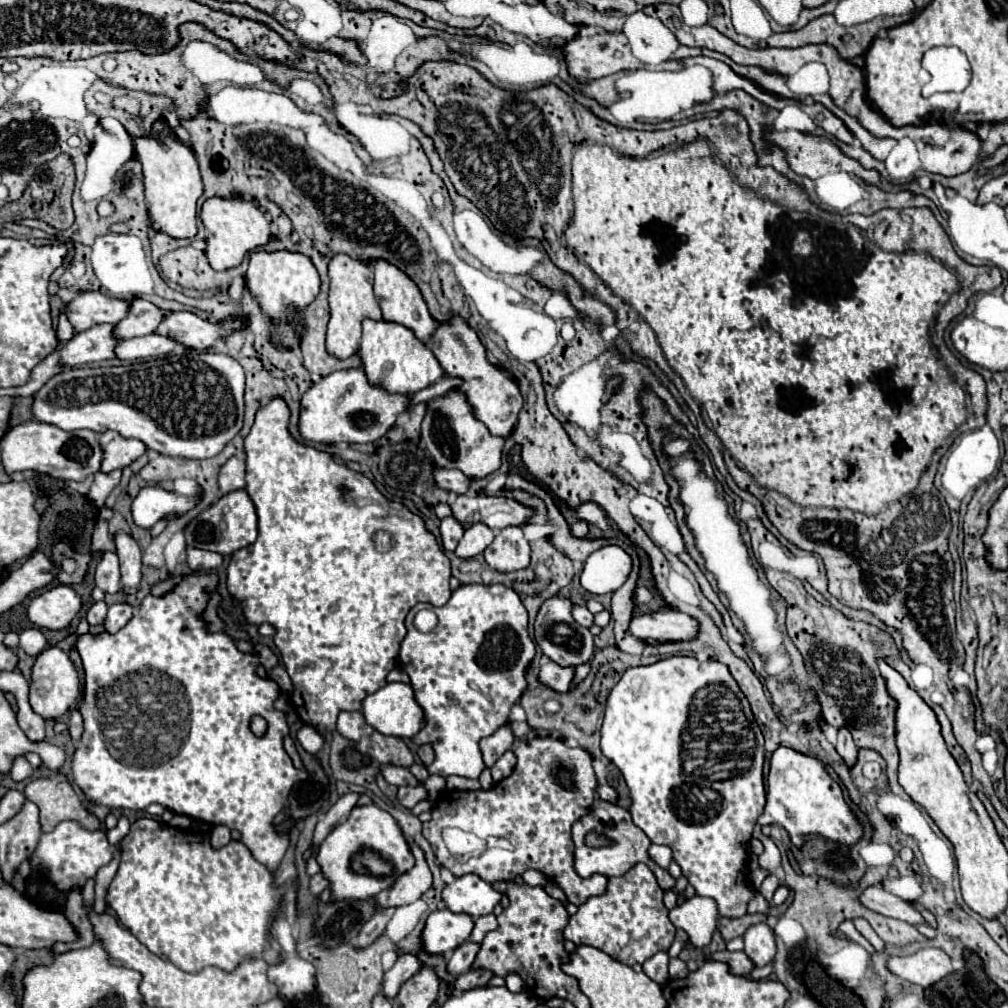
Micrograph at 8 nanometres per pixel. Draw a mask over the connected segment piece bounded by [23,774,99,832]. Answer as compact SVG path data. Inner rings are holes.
M63 774L31 780L25 786L23 794L29 802L37 804L41 812L39 820L43 832L51 832L63 820L75 820L85 830L99 828L99 820L81 806L81 800Z

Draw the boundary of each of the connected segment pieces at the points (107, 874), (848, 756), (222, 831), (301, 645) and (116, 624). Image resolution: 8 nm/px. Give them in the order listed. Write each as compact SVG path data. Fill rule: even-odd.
M117 848L117 850L113 852L113 860L111 860L105 868L101 868L101 872L97 872L97 876L95 876L95 904L93 904L93 910L95 910L95 912L103 912L103 910L107 908L105 894L107 894L107 888L109 888L115 872L117 872L117 868L119 868L119 854L121 854L121 852L119 852L119 848Z
M847 728L839 730L839 734L837 734L837 752L843 758L843 762L847 764L847 768L851 768L857 762L857 748L855 748Z
M215 826L211 832L211 846L213 848L221 848L225 844L231 842L231 830L225 826Z
M271 400L269 404L265 404L265 408L259 408L255 424L253 424L249 436L245 438L247 494L251 496L255 510L257 510L257 532L259 532L259 536L257 536L255 544L251 544L249 548L243 548L231 556L231 562L227 566L227 590L235 598L237 606L241 608L243 620L247 624L261 626L263 622L267 622L275 628L273 642L281 654L281 660L285 664L285 670L287 670L287 674L293 682L293 690L295 690L291 694L291 706L295 706L293 710L297 712L297 716L301 718L303 724L309 724L317 732L325 734L325 732L335 730L335 722L337 722L339 712L359 710L361 700L365 700L365 696L377 692L377 688L383 688L387 684L385 676L387 676L387 672L391 672L397 666L399 646L401 646L401 640L405 638L405 632L407 632L405 624L403 624L407 612L419 602L443 606L449 600L449 596L451 596L451 588L449 588L451 564L449 564L449 558L439 548L435 536L431 532L427 532L423 520L417 514L411 514L399 502L389 502L387 498L383 498L369 478L349 470L343 462L337 462L333 456L319 452L311 446L301 446L297 440L291 438L287 424L289 424L289 408L285 408L285 402L283 400ZM359 498L367 498L369 502L365 506L361 506L361 504L357 504ZM379 532L385 532L391 538L385 548L377 548L377 534Z
M113 604L107 612L107 618L103 622L105 632L115 634L119 632L127 622L131 620L131 606L129 604Z

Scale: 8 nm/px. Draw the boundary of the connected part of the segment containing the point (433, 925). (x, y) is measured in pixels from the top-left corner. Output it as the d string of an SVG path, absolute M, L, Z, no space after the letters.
M435 910L427 916L425 928L421 930L423 950L427 954L447 954L461 946L473 930L473 920L449 910Z

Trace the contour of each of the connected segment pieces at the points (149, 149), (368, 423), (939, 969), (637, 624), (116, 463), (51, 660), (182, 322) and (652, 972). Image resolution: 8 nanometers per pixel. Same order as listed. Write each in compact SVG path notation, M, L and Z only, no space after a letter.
M157 122L153 126L153 132L159 132L161 138L135 138L133 140L133 150L137 158L143 164L143 176L145 176L145 200L147 208L153 220L153 228L157 232L169 234L171 238L195 238L197 234L197 200L203 196L203 182L199 174L199 164L195 160L195 154L173 134L173 130L165 122Z
M349 370L349 372L333 372L321 382L313 384L301 396L301 414L299 414L299 434L307 442L323 442L323 444L365 444L375 442L397 422L401 414L407 412L409 396L393 396L383 388L373 388L367 382L365 372Z
M921 948L911 956L889 956L887 970L909 984L927 988L951 974L953 966L941 948Z
M657 610L651 614L635 616L629 622L629 634L641 640L653 642L675 642L675 640L689 640L697 636L697 622L675 610Z
M105 432L99 436L99 444L103 450L103 460L99 472L109 474L113 470L121 470L133 464L143 452L145 446L139 440L121 440L117 432Z
M47 648L45 652L41 652L33 664L31 690L29 690L29 702L33 712L39 714L43 720L55 720L63 716L71 706L75 706L79 694L81 694L79 678L69 654L59 648Z
M167 312L155 334L167 336L191 350L209 350L217 340L223 340L233 328L241 328L245 324L239 318L229 318L221 324L203 320L191 312Z
M657 952L655 956L651 956L649 960L643 962L643 972L655 980L657 984L665 984L669 980L669 974L667 974L667 962L669 962L669 956L667 952Z

